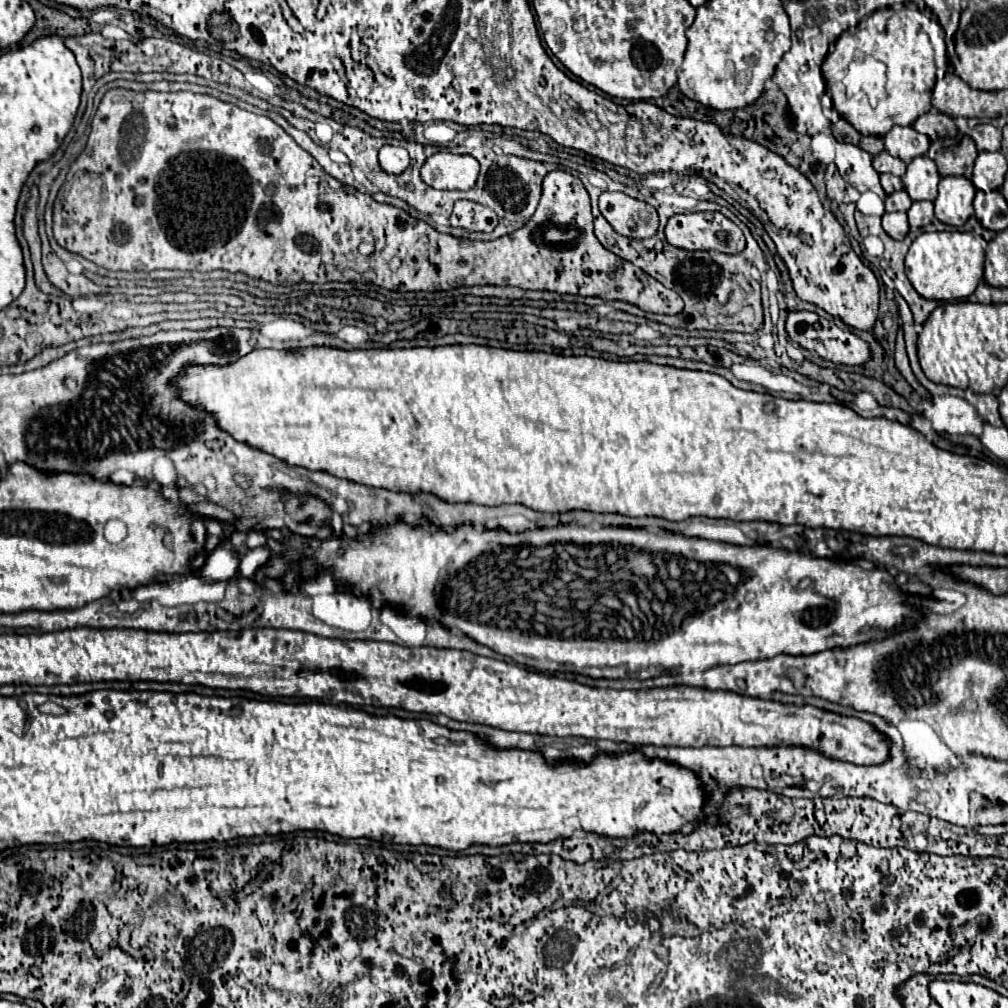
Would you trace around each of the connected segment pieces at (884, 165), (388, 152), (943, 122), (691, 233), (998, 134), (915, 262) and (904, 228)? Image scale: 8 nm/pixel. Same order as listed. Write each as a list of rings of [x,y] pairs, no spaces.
[[[881,151],[879,155],[873,157],[873,167],[877,173],[891,173],[891,175],[897,175],[897,177],[903,177],[905,175],[905,163],[893,155],[889,155],[887,151]]]
[[[383,145],[379,149],[379,163],[387,173],[403,173],[409,167],[409,153],[403,147]]]
[[[925,113],[921,115],[915,123],[913,129],[919,133],[925,133],[927,137],[931,137],[931,141],[941,139],[941,137],[953,137],[957,135],[957,127],[953,117],[943,115],[943,113]]]
[[[681,213],[681,215],[673,215],[667,221],[665,227],[665,235],[667,241],[679,249],[689,249],[689,251],[719,251],[719,253],[727,253],[727,255],[737,255],[745,249],[745,237],[743,231],[725,215],[721,213]]]
[[[981,123],[969,129],[969,137],[975,141],[979,151],[999,151],[1001,149],[1002,132],[989,123]]]
[[[935,231],[919,235],[905,257],[905,271],[915,291],[925,299],[953,301],[969,297],[977,283],[983,279],[985,247],[988,243],[973,233],[961,231]]]
[[[885,213],[883,215],[883,229],[889,237],[901,241],[909,231],[907,213]]]

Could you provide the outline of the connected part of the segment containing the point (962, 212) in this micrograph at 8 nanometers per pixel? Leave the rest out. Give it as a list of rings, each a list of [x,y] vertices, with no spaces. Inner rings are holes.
[[[943,177],[935,199],[935,217],[941,223],[961,227],[973,215],[975,187],[967,177]]]

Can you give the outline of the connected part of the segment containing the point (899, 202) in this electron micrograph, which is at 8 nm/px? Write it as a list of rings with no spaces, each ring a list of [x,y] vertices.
[[[899,191],[893,195],[887,195],[885,199],[885,209],[887,211],[907,211],[911,207],[911,197],[907,195],[907,191]]]

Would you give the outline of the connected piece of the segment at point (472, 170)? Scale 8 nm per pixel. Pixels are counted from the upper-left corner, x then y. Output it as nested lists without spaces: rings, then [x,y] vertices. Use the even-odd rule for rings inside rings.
[[[439,151],[421,167],[423,181],[433,189],[469,191],[479,175],[479,161],[471,155],[453,155]]]

